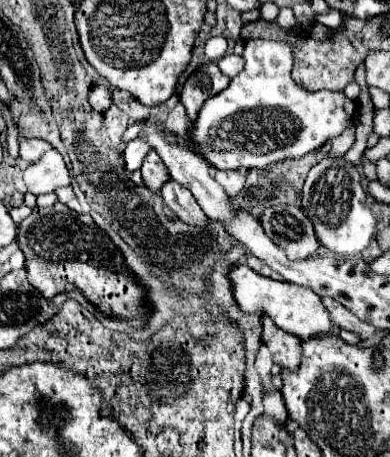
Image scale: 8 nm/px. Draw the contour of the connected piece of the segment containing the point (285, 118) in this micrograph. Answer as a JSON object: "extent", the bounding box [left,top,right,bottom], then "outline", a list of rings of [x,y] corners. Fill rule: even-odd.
{"extent":[175,38,357,170],"outline":[[[253,38],[245,42],[243,58],[245,68],[231,78],[229,88],[225,88],[219,96],[213,96],[203,104],[199,118],[191,130],[189,140],[181,140],[175,136],[175,140],[185,144],[195,144],[199,154],[211,164],[215,164],[219,170],[239,170],[239,168],[267,168],[271,164],[283,162],[283,160],[297,160],[305,154],[321,148],[327,140],[341,136],[345,130],[353,126],[357,102],[349,100],[345,92],[331,92],[331,90],[317,90],[317,92],[305,92],[291,80],[291,68],[293,68],[293,44],[291,42],[275,42],[275,40],[261,40]]]}

